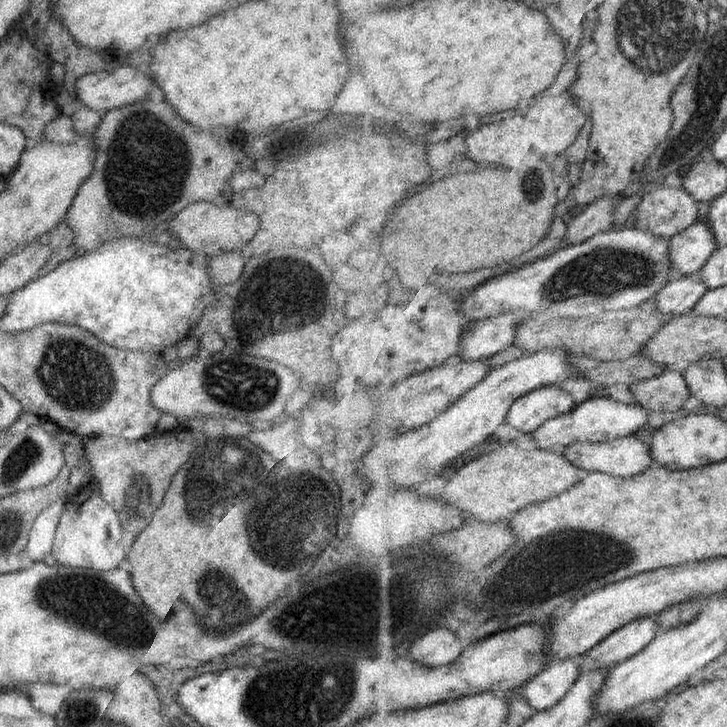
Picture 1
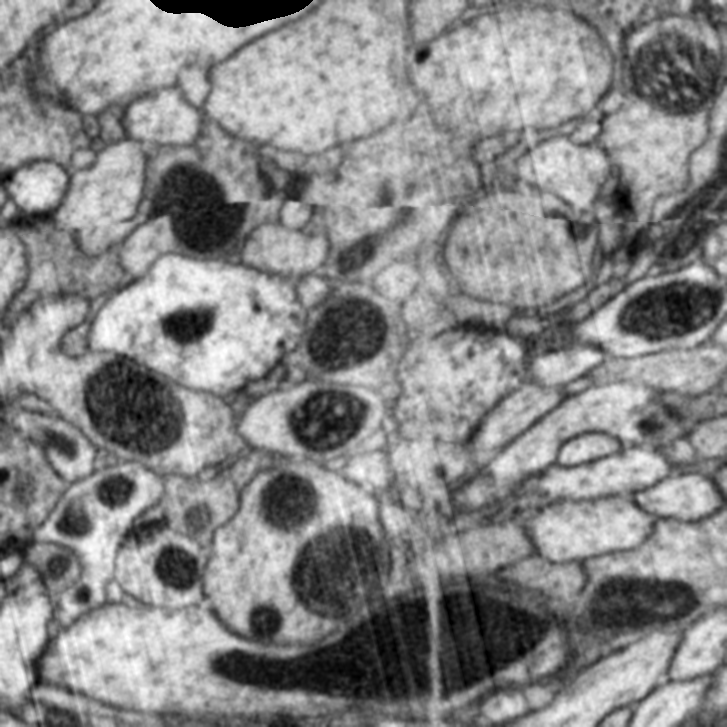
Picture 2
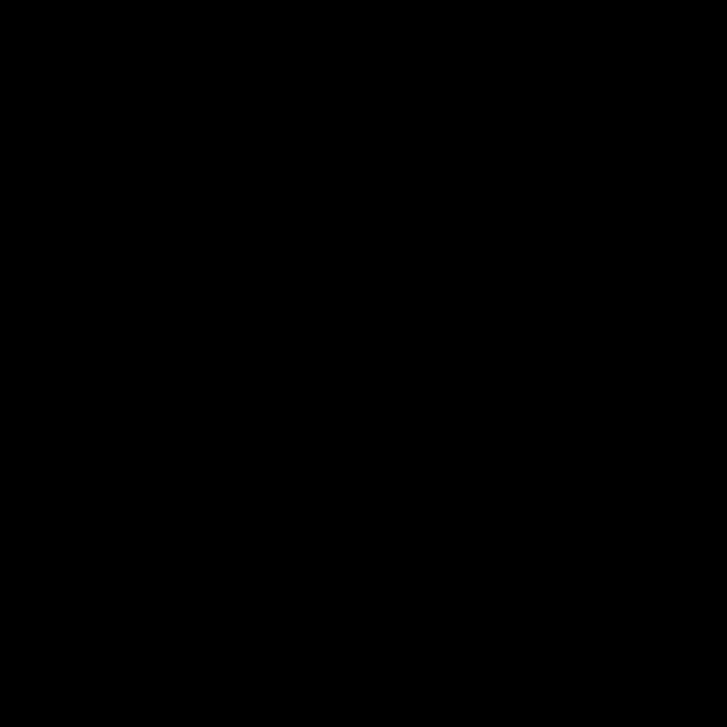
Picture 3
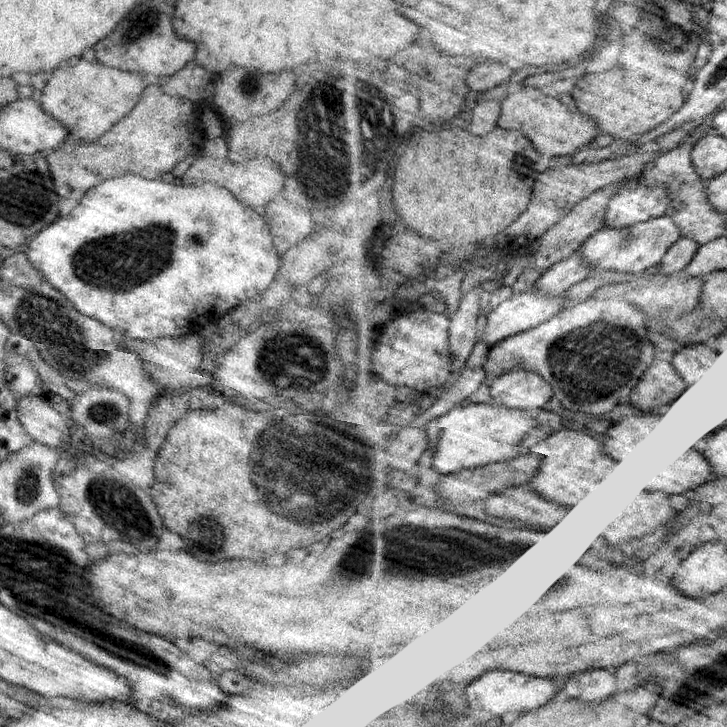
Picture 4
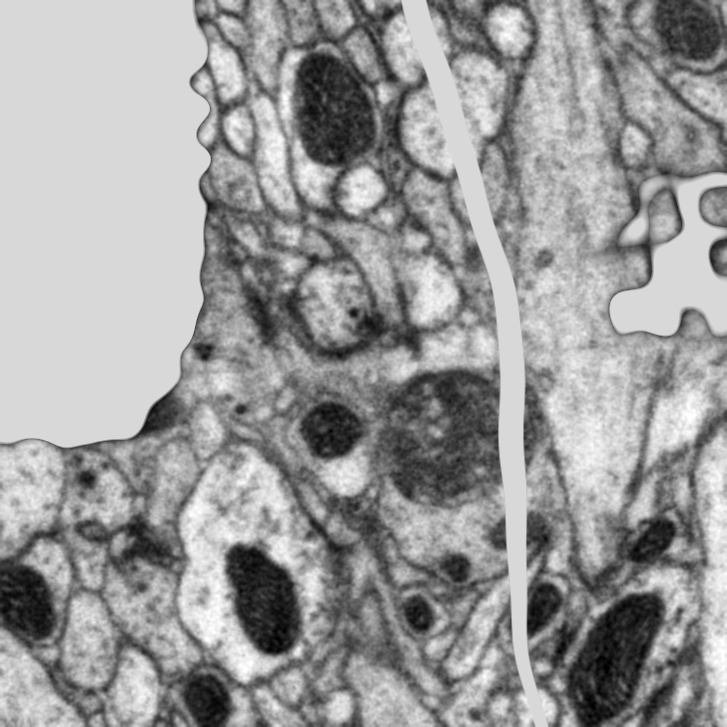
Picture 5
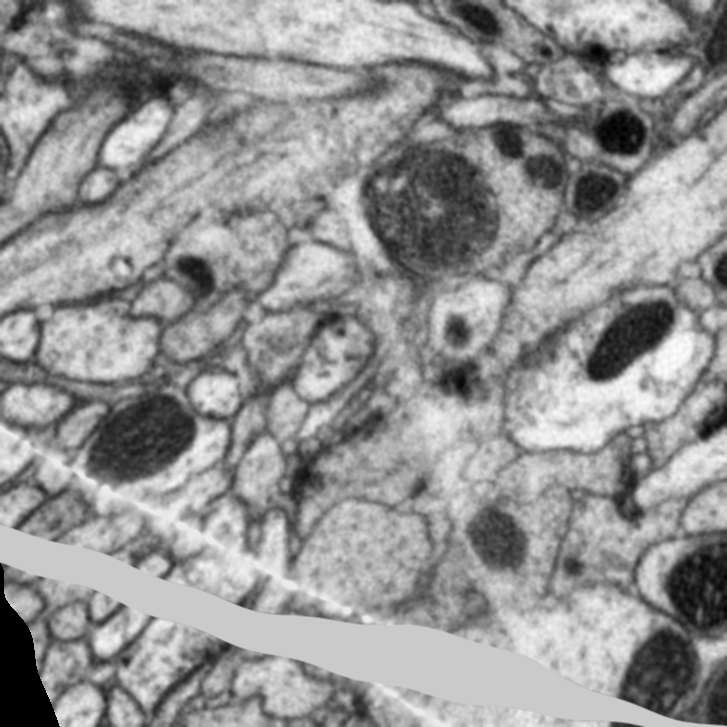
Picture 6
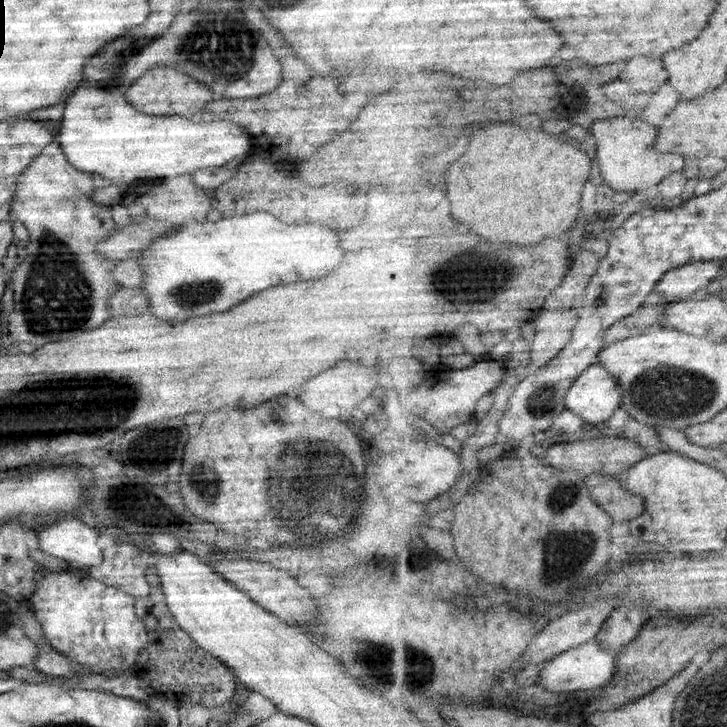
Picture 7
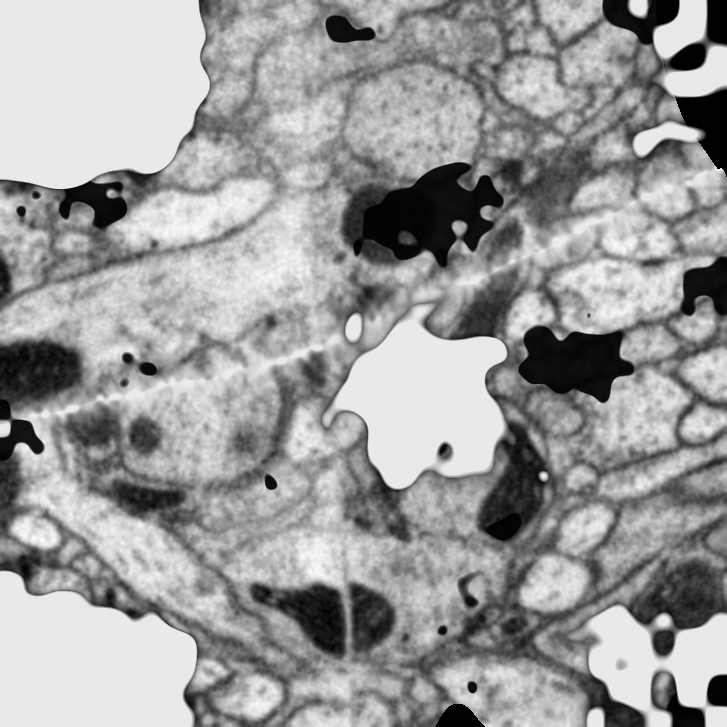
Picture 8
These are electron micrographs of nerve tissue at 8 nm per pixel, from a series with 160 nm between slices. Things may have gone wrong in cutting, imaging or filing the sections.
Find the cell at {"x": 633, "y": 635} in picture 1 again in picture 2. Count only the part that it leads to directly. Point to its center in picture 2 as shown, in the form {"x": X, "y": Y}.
{"x": 707, "y": 646}

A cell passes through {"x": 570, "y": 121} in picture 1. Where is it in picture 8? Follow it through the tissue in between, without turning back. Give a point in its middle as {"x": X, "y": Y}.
{"x": 530, "y": 82}

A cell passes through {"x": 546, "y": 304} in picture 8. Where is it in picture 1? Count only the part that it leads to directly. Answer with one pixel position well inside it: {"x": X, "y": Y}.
{"x": 528, "y": 414}

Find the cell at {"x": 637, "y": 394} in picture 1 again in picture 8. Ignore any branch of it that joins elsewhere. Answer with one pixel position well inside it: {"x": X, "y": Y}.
{"x": 653, "y": 343}

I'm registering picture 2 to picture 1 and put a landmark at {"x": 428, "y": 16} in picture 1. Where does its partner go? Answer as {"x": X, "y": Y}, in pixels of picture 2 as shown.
{"x": 459, "y": 43}

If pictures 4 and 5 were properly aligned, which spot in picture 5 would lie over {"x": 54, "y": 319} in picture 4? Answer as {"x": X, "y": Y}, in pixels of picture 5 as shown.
{"x": 330, "y": 660}

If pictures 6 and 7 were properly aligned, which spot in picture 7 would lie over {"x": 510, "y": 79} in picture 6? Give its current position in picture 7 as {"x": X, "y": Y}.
{"x": 189, "y": 581}

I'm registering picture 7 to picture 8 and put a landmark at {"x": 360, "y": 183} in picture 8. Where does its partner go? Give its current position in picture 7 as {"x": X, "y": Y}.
{"x": 462, "y": 235}

